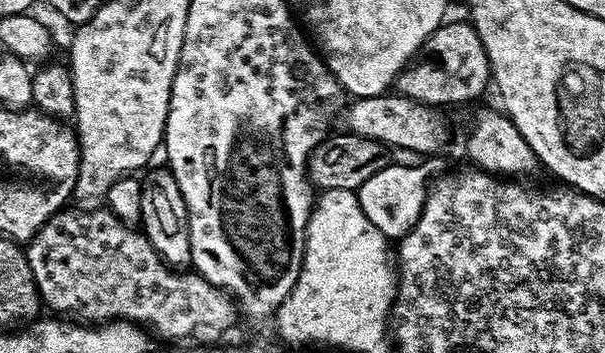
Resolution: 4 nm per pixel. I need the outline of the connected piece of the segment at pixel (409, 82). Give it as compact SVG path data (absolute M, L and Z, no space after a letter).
M466 20L450 21L427 37L412 62L396 77L395 89L400 96L413 98L424 105L444 107L471 101L490 86L491 67L475 26Z

